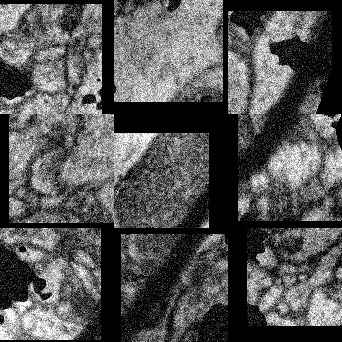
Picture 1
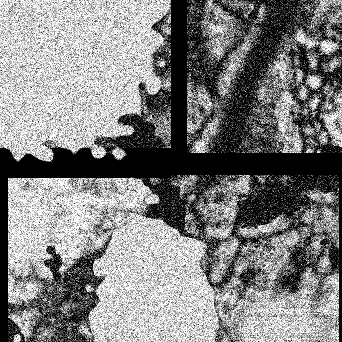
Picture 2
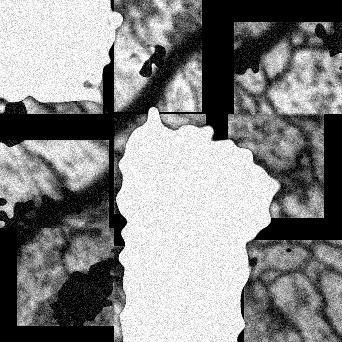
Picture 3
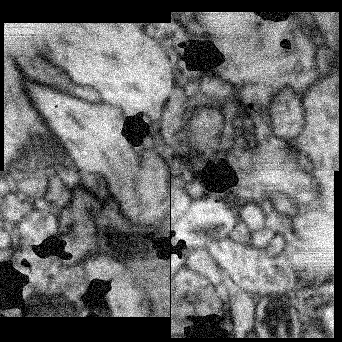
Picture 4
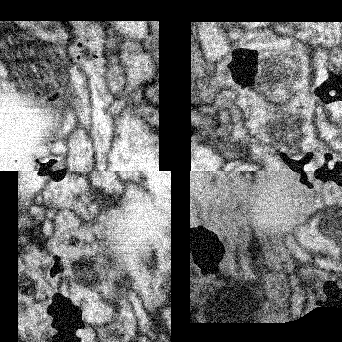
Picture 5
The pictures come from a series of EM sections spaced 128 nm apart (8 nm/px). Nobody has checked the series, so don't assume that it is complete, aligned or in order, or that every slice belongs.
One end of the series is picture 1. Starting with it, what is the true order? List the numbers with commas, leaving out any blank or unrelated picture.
1, 2, 3, 4, 5

